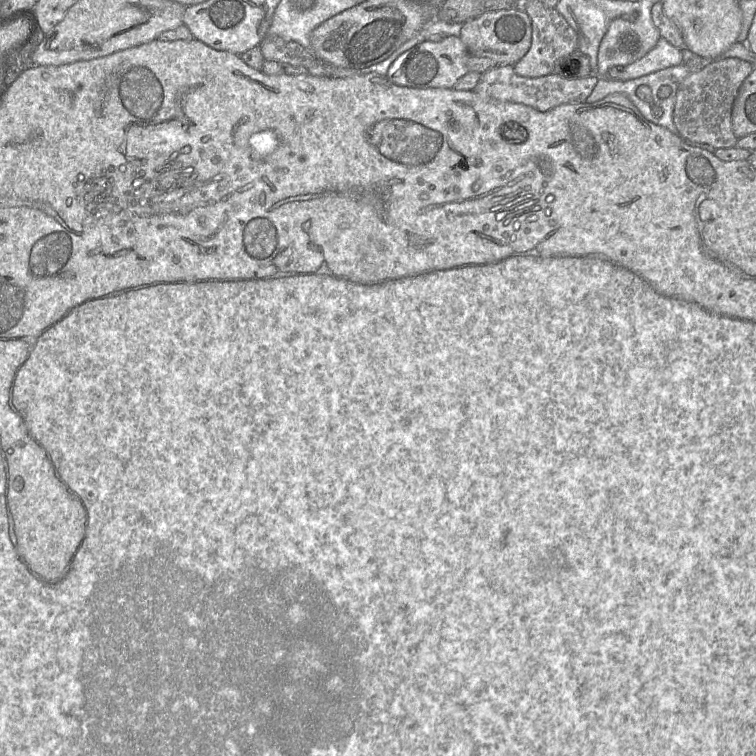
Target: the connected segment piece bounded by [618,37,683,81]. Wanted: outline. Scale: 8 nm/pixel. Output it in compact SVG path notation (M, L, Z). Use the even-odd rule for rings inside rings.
M660 37L657 44L645 56L624 67L618 80L627 81L639 78L665 68L683 63L683 53Z

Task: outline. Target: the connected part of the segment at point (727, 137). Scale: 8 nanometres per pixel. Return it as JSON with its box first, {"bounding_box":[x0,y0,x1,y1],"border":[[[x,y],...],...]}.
{"bounding_box":[673,58,753,149],"border":[[[725,58],[712,62],[702,70],[690,73],[678,86],[673,122],[686,138],[713,146],[715,149],[736,146],[731,114],[734,100],[743,81],[753,71],[753,65],[739,58]]]}

